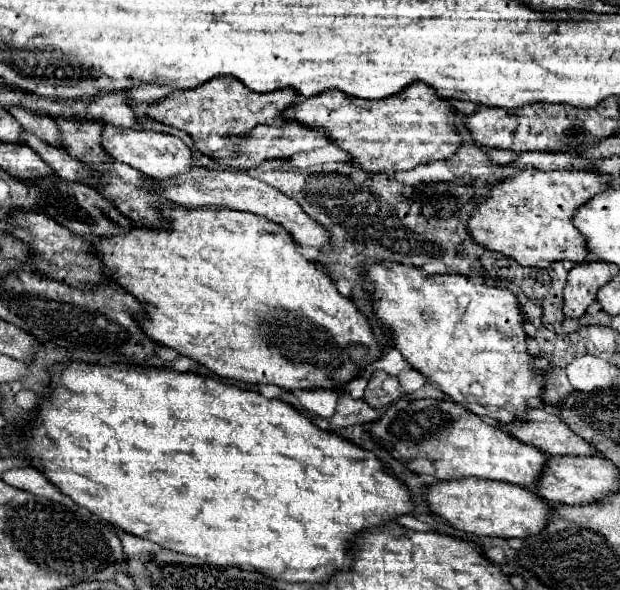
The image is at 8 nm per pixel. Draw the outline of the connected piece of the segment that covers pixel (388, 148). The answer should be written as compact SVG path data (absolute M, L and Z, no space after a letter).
M411 83L399 95L377 101L357 99L341 91L323 91L321 95L301 99L285 113L287 119L323 129L351 155L357 167L387 175L453 157L461 147L461 135L453 125L455 115L455 107L447 99L439 99L433 87L425 83Z

